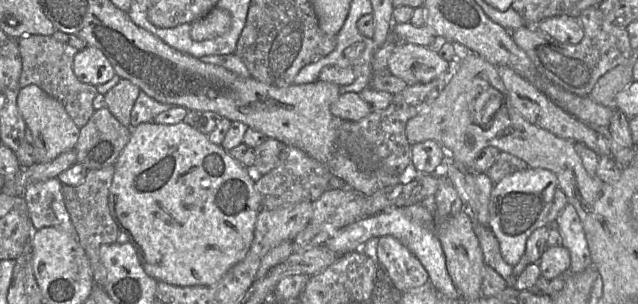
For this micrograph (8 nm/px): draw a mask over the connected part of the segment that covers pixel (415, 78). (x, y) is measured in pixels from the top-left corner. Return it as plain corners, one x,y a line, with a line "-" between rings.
396,40
396,45
388,59
388,70
391,74
404,80
407,85
428,83
439,77
449,77
453,65
440,58
434,47
424,47

